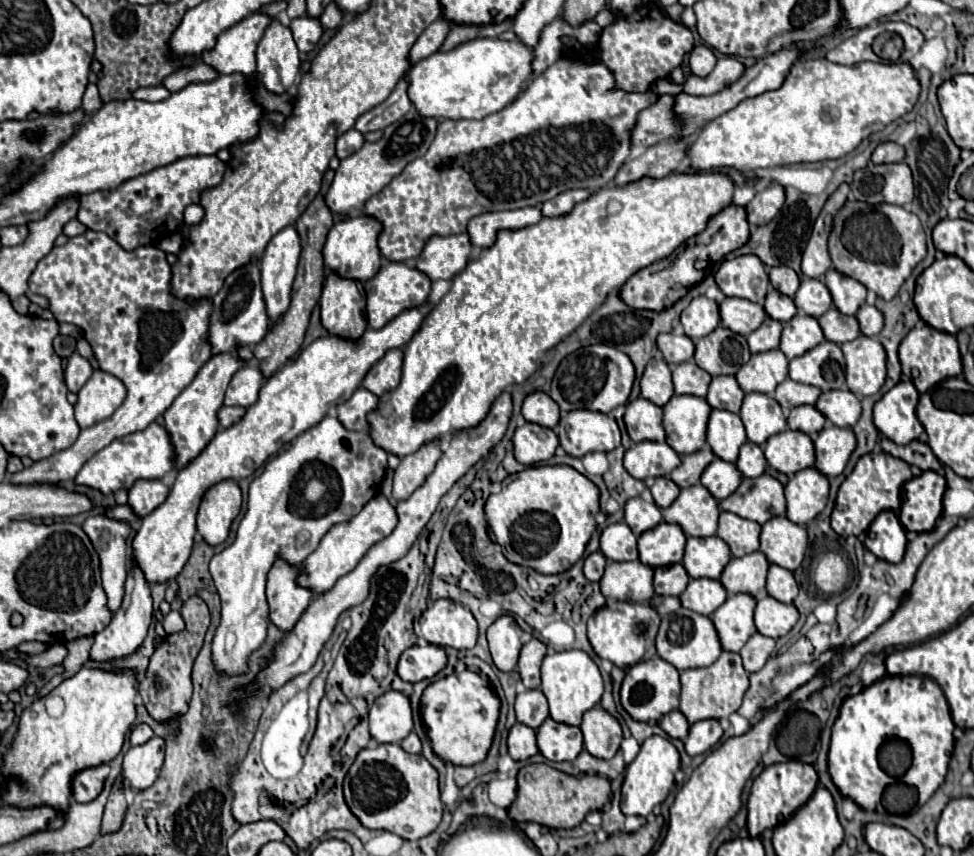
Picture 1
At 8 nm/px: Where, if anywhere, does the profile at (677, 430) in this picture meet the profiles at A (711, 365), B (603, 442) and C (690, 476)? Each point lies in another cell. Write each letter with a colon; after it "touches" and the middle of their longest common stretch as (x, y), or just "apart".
A: apart
B: apart
C: touches (692, 452)

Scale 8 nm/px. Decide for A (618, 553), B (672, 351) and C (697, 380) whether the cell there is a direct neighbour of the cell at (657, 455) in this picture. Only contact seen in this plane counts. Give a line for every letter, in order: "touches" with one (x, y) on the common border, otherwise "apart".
A: apart
B: apart
C: apart

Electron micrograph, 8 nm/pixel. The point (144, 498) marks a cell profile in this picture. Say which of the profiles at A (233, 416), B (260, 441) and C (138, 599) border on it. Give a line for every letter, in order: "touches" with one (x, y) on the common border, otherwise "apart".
A: apart
B: touches (159, 504)
C: apart

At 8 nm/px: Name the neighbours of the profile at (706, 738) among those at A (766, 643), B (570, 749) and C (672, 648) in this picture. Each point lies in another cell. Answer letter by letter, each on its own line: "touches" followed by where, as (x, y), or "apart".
A: apart
B: apart
C: apart

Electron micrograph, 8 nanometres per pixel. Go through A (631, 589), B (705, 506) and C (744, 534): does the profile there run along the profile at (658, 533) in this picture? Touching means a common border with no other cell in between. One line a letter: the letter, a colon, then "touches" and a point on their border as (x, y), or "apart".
A: touches (645, 564)
B: touches (678, 526)
C: apart

